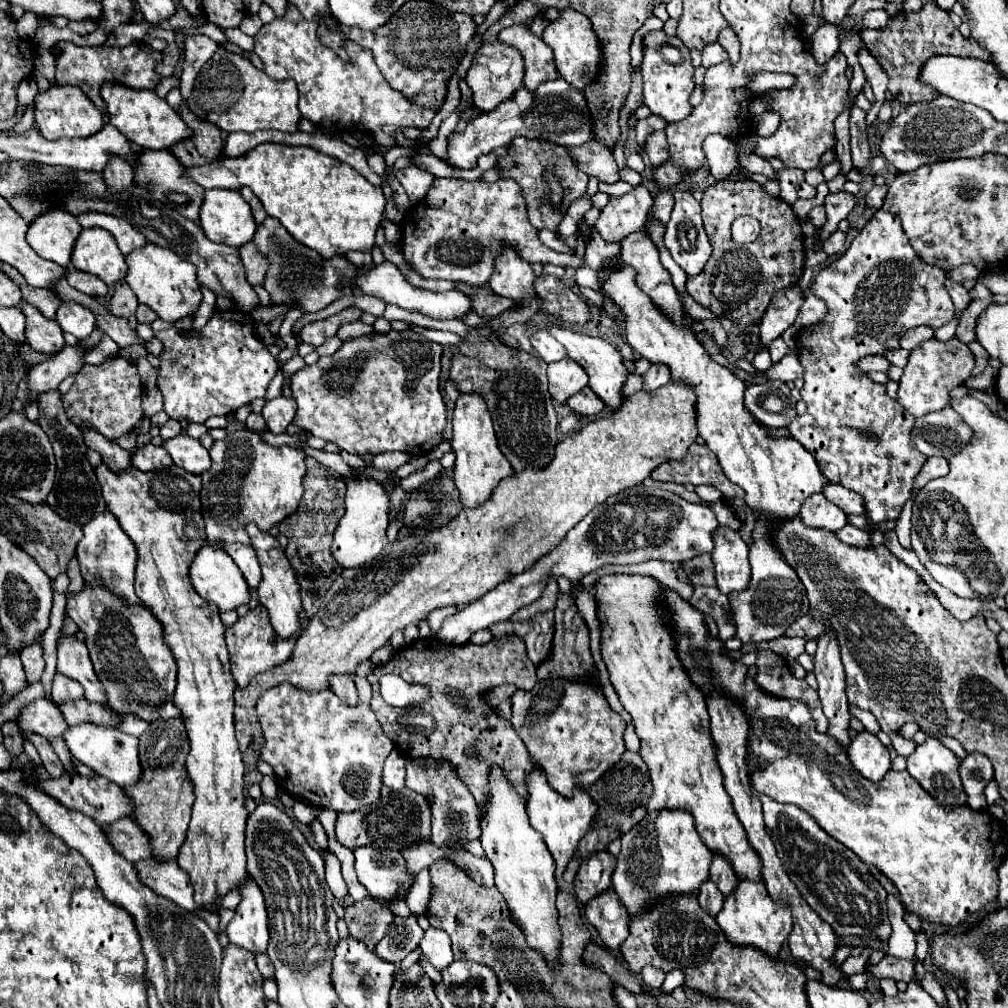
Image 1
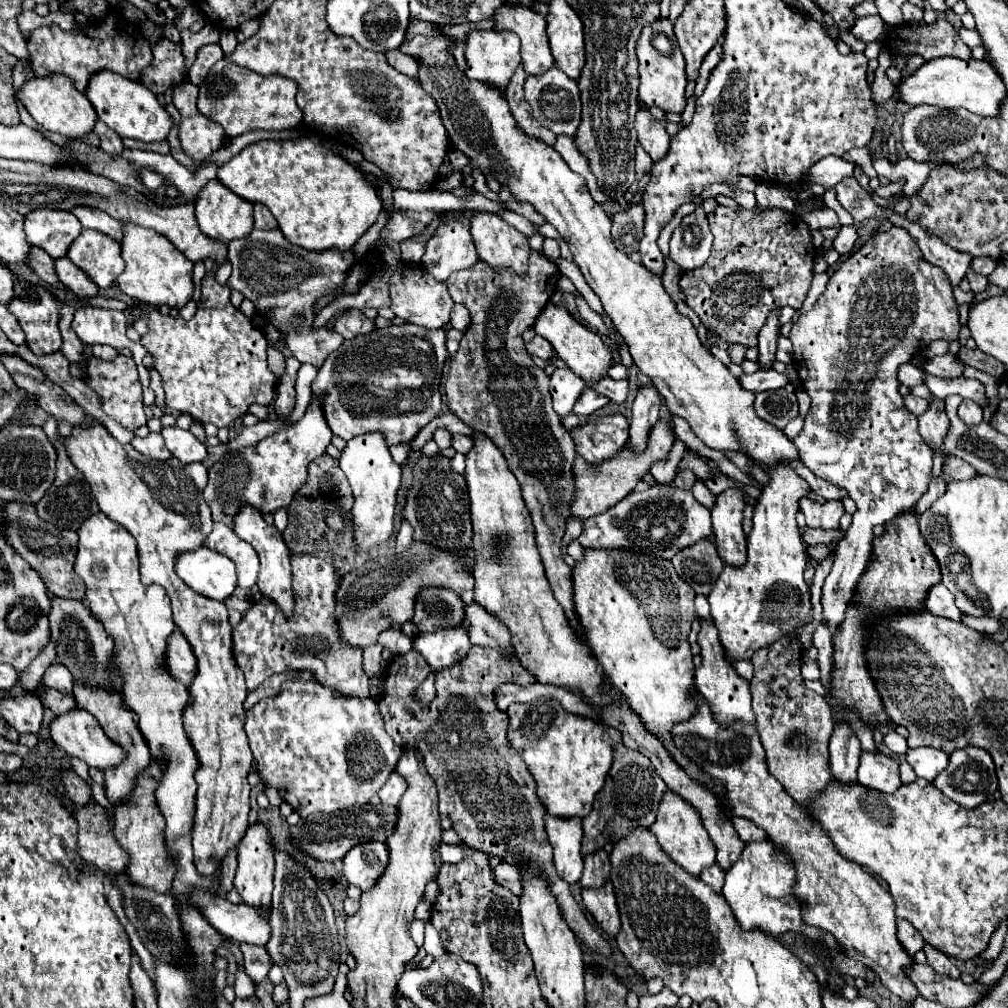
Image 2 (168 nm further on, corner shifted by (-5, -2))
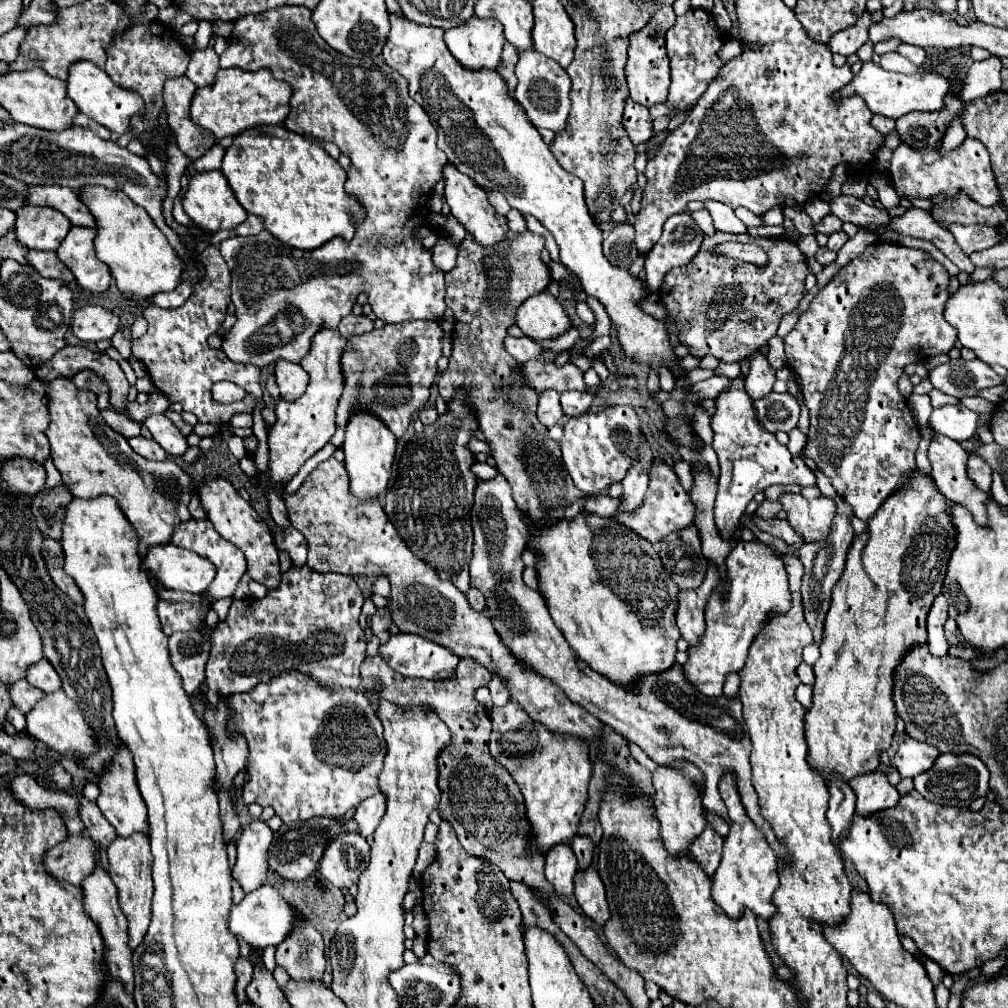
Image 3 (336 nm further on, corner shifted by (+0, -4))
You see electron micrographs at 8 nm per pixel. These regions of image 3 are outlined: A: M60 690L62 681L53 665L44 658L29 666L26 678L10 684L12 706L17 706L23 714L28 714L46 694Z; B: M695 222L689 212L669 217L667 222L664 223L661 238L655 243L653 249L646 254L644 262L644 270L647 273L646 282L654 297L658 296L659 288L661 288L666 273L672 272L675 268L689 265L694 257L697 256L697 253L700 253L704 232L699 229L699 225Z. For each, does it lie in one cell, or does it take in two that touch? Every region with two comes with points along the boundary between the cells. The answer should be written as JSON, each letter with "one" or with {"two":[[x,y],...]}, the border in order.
{"A":{"two":[[26,677],[32,684],[46,693]]},"B":"one"}

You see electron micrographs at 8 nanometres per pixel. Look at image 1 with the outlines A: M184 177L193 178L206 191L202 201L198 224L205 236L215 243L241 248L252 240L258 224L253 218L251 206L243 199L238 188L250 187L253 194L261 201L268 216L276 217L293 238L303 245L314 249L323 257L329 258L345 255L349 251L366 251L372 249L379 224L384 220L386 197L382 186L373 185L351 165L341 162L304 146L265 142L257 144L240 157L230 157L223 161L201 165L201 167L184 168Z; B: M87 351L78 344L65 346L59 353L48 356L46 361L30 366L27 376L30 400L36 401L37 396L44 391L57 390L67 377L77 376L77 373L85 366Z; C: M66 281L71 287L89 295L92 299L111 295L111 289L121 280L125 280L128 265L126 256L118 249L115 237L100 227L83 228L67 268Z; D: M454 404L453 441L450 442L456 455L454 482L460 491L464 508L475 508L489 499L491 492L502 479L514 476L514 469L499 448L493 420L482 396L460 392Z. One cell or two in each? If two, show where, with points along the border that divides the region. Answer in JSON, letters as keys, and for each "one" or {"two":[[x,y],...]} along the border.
{"A":{"two":[[206,190],[214,187],[237,190]]},"B":"one","C":{"two":[[70,266],[72,265],[79,270],[98,276],[111,288]]},"D":"one"}

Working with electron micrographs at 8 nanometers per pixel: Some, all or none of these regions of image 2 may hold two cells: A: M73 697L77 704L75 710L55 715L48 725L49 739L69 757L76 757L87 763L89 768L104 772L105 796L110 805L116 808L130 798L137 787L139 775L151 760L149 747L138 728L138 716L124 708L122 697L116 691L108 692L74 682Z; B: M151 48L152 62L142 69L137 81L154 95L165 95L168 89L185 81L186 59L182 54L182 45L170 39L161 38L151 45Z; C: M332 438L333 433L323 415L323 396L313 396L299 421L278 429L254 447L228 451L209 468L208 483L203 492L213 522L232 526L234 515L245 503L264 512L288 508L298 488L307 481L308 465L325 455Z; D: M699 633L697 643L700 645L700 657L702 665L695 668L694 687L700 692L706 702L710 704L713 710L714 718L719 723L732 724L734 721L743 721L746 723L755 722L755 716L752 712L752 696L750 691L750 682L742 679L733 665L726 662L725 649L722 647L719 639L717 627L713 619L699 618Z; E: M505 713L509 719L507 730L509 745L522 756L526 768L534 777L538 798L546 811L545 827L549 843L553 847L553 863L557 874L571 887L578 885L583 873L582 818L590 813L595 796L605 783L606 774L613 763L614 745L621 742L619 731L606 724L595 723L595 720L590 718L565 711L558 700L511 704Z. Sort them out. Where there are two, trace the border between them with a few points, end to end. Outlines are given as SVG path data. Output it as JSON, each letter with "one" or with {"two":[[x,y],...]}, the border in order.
{"A":{"two":[[76,706],[87,710],[103,732],[125,752],[118,764],[109,766],[104,772]]},"B":"one","C":"one","D":"one","E":{"two":[[546,814],[557,817],[579,816],[581,818]]}}

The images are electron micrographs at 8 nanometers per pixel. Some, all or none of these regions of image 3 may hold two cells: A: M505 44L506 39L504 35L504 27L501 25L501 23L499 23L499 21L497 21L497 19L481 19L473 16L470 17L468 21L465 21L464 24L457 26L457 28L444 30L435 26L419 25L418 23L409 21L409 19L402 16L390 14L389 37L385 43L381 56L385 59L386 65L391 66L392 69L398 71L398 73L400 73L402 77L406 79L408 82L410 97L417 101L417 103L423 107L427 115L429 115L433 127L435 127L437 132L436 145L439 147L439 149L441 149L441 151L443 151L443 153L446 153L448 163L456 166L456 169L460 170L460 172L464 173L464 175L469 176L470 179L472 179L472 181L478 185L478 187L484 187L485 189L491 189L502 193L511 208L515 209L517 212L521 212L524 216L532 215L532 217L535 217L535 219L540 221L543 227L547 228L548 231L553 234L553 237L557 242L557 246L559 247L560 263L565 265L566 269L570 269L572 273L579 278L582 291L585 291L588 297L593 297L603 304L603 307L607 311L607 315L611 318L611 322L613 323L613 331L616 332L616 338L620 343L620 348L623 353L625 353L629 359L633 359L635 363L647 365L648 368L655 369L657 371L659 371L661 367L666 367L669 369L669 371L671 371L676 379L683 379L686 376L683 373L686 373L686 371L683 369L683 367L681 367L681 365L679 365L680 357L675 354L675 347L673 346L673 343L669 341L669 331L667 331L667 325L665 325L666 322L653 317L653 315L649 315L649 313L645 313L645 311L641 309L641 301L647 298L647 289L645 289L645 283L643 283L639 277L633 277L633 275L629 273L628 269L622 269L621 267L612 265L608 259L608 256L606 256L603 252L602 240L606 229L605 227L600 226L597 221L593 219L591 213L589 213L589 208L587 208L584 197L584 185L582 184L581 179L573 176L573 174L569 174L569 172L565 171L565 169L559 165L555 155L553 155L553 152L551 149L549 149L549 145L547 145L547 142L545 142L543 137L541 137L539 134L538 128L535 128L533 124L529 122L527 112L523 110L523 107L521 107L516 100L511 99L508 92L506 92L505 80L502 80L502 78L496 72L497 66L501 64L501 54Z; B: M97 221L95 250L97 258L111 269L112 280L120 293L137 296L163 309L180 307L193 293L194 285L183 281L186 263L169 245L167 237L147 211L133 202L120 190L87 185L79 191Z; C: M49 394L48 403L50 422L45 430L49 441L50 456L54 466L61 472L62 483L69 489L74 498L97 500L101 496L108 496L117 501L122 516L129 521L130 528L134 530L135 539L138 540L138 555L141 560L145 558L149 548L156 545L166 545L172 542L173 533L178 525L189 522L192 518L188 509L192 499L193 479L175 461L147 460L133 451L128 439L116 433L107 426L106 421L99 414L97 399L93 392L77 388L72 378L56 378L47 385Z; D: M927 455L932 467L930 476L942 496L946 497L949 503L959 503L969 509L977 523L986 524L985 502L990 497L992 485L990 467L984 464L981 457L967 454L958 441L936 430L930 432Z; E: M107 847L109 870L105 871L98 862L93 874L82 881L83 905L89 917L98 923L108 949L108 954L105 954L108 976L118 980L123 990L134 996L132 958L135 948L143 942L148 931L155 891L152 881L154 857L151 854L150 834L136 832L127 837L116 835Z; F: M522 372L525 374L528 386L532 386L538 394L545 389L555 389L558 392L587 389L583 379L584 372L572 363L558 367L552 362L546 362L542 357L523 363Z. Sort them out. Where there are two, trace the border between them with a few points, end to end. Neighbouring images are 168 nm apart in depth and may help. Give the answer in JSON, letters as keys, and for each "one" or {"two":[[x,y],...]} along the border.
{"A":{"two":[[445,30],[444,43],[462,66],[470,71],[495,70]]},"B":{"two":[[181,282],[170,291],[163,290],[157,292],[150,300]]},"C":"one","D":{"two":[[970,455],[965,462],[966,475],[977,488],[988,493]]},"E":{"two":[[108,872],[117,892],[120,910],[127,922],[128,944],[133,950]]},"F":"one"}

